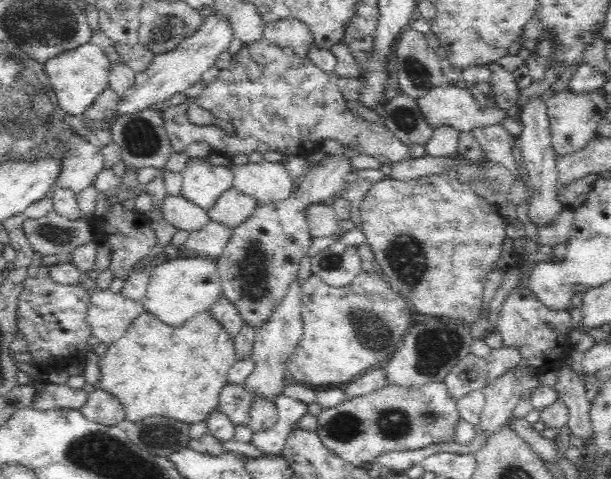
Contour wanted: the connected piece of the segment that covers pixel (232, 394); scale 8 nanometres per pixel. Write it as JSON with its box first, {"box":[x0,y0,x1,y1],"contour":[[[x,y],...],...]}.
{"box":[218,383,252,425],"contour":[[[227,383],[225,385],[218,407],[220,407],[232,420],[239,425],[248,425],[250,420],[252,394],[244,384]]]}

